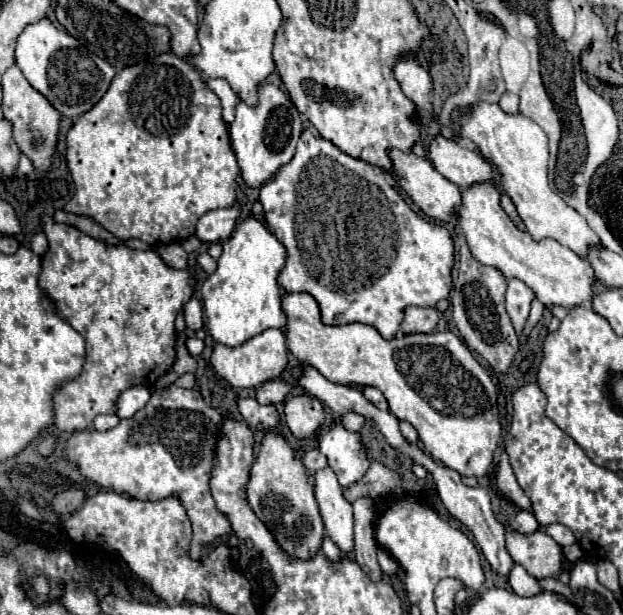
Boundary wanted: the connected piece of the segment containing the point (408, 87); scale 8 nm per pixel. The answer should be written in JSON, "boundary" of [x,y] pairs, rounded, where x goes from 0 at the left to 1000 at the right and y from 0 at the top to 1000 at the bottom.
{"boundary":[[[648,94],[632,111],[636,130],[642,133],[648,153],[665,163],[671,176],[693,176],[690,169],[690,146],[693,146],[693,127],[687,114],[674,104],[668,104],[661,94]]]}

